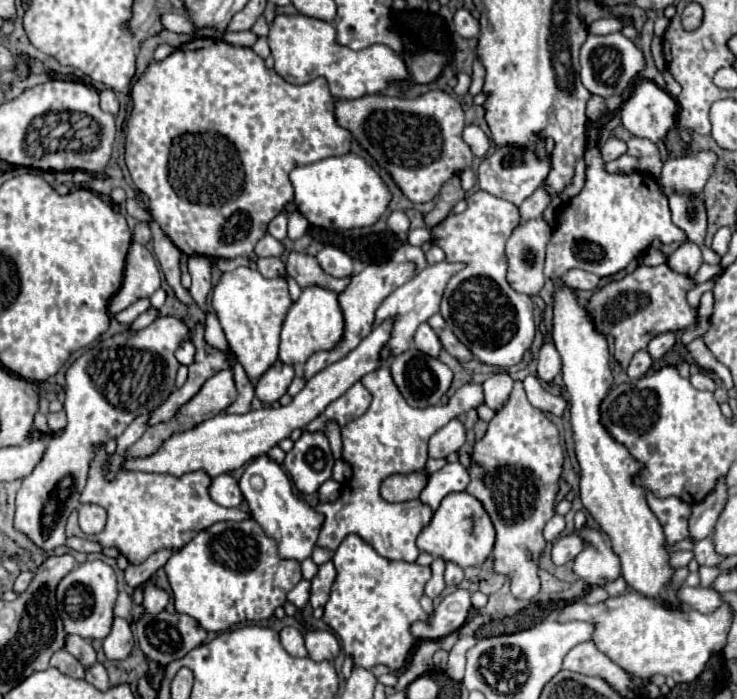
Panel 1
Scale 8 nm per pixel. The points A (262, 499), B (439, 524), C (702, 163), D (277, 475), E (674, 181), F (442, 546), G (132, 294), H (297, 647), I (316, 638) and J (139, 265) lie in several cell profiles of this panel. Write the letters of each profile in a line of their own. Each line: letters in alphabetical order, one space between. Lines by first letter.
A D
B F
C E
G J
H
I

